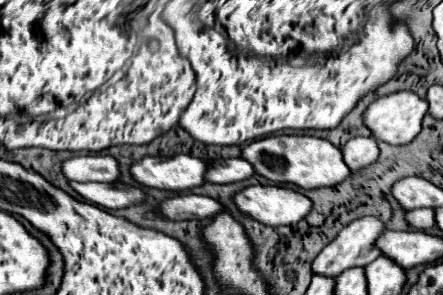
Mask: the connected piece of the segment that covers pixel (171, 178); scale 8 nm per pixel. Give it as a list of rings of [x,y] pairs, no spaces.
[[[178,154],[172,158],[142,158],[130,166],[130,174],[142,188],[184,192],[204,184],[206,164],[200,158]]]

